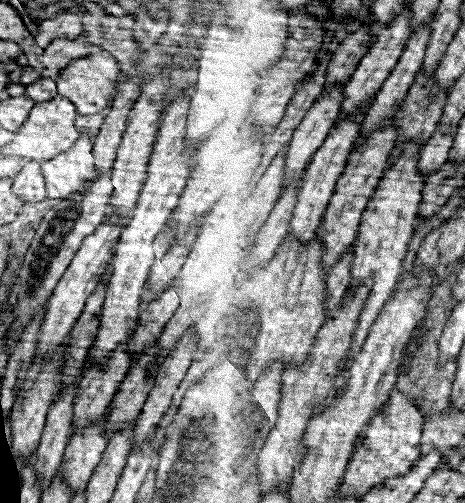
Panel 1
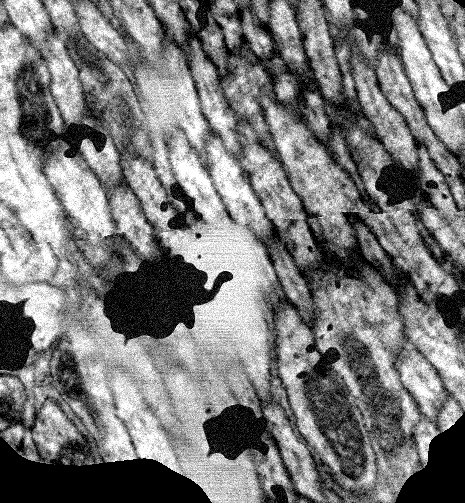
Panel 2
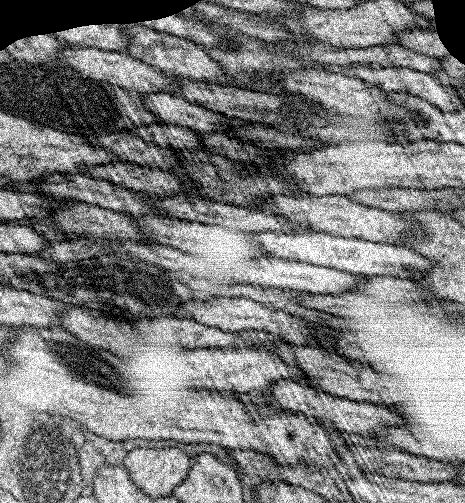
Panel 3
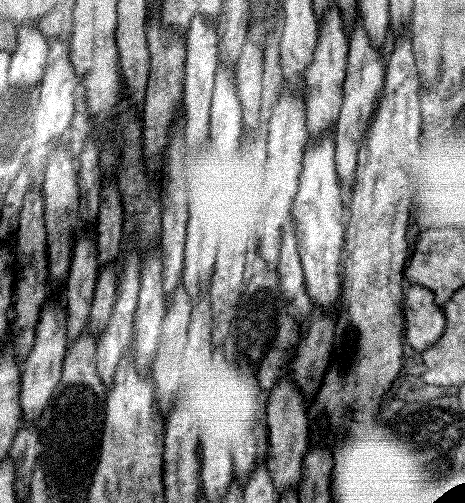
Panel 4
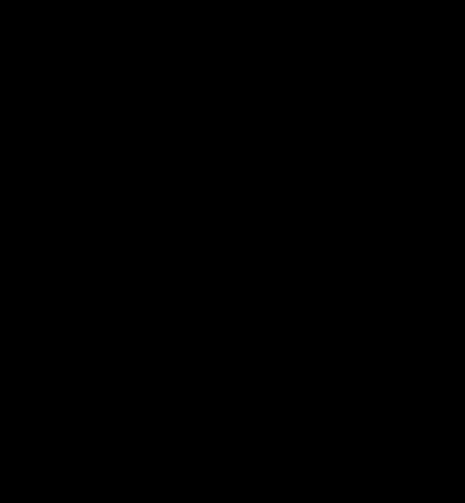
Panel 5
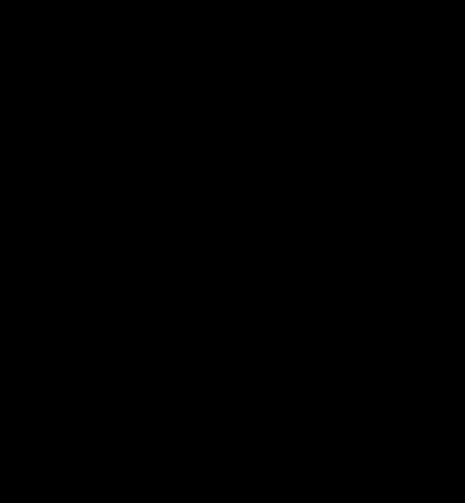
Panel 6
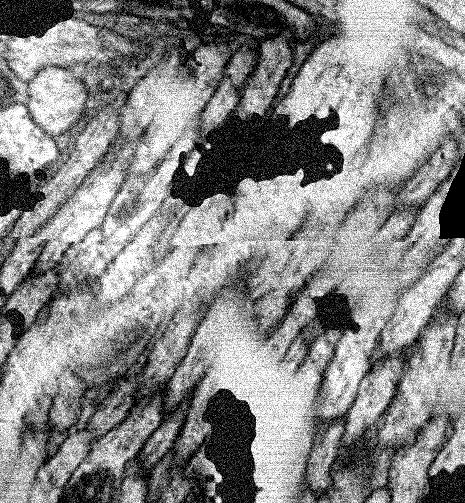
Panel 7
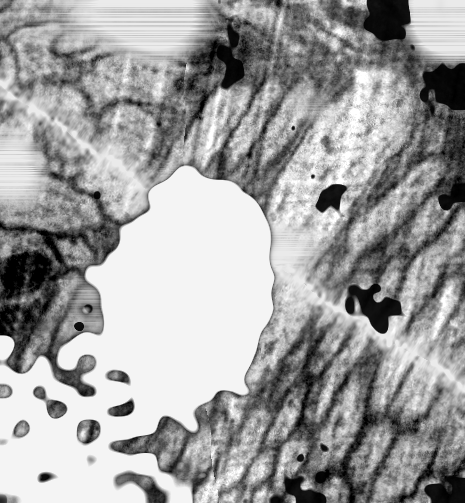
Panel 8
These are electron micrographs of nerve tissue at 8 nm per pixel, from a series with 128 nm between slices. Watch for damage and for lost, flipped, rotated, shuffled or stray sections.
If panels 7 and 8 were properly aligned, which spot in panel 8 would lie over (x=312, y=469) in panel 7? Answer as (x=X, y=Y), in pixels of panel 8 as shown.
(x=330, y=486)

